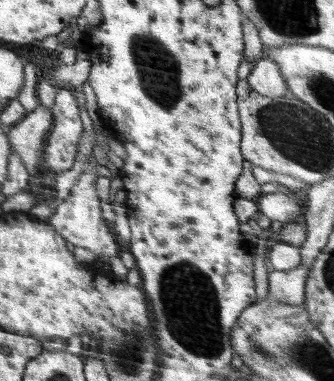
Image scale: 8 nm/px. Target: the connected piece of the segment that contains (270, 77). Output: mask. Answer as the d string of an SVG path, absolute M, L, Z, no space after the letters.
M269 57L257 61L245 79L250 89L263 96L277 98L288 93L279 65Z

